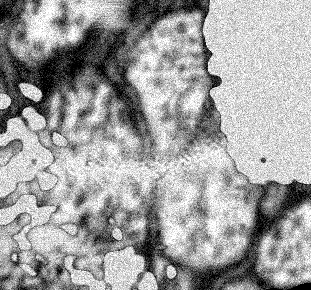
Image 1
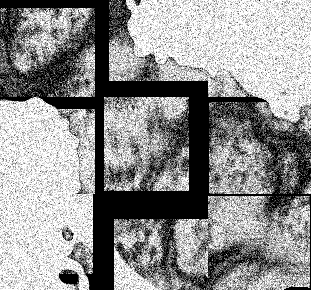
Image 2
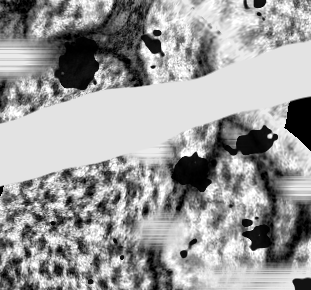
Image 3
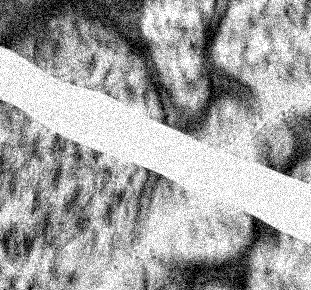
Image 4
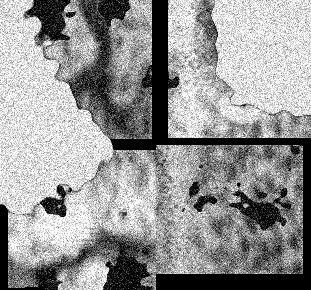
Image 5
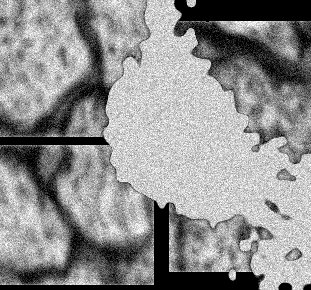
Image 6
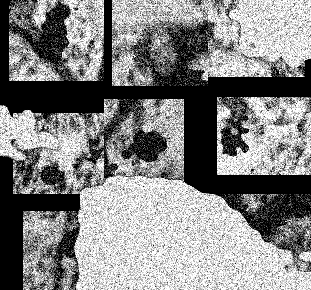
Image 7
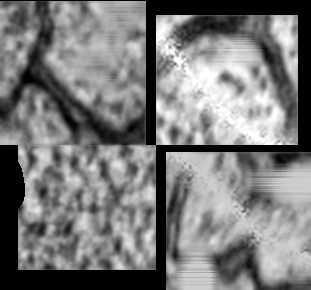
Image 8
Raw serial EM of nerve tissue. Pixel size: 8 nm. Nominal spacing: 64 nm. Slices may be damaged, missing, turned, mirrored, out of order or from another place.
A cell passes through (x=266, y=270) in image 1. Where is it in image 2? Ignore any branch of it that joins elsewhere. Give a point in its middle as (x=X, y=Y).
(x=305, y=226)

